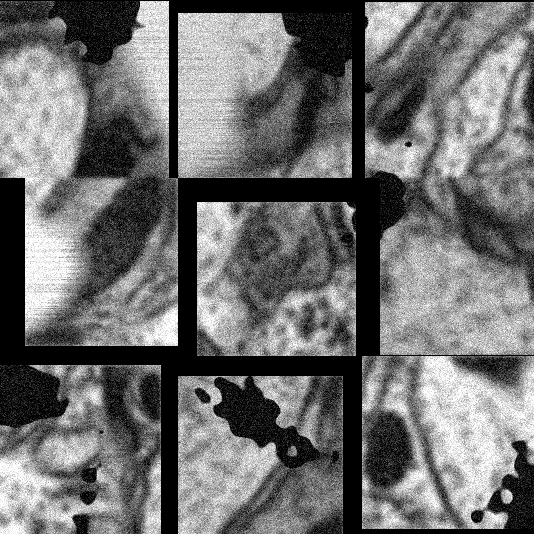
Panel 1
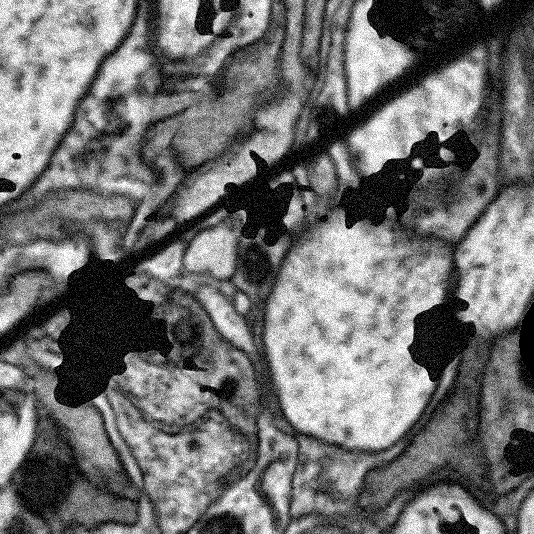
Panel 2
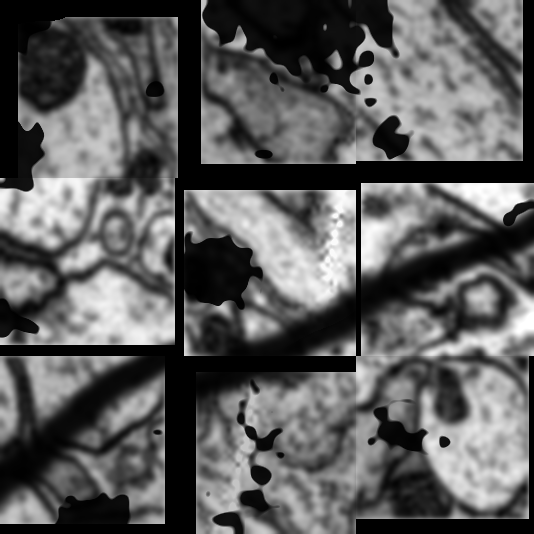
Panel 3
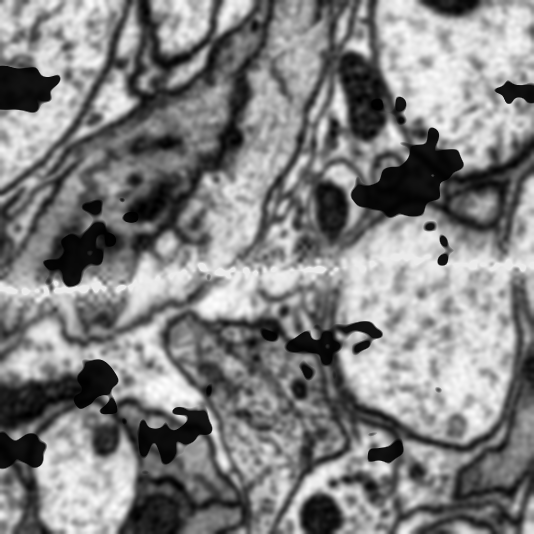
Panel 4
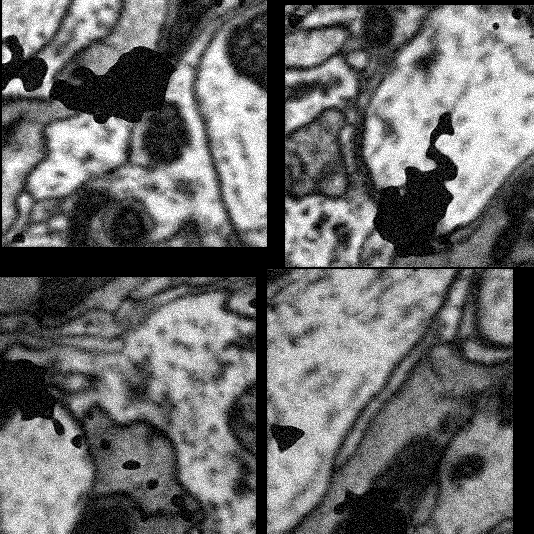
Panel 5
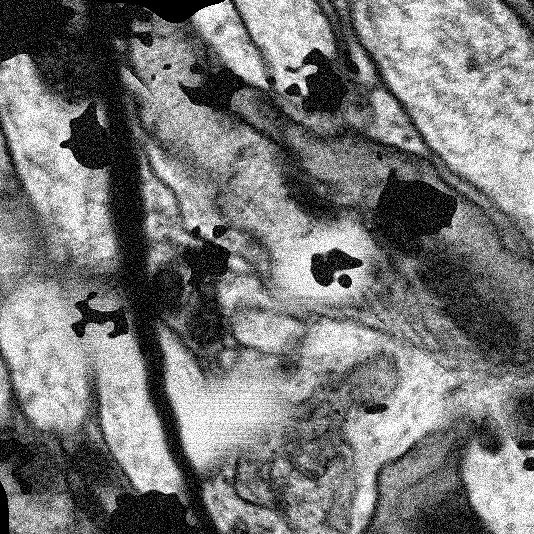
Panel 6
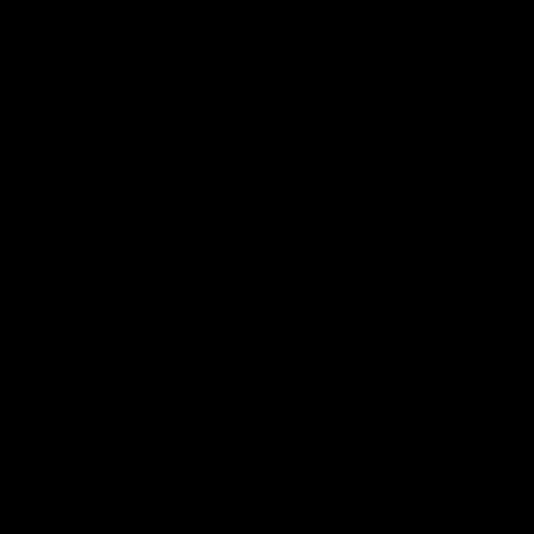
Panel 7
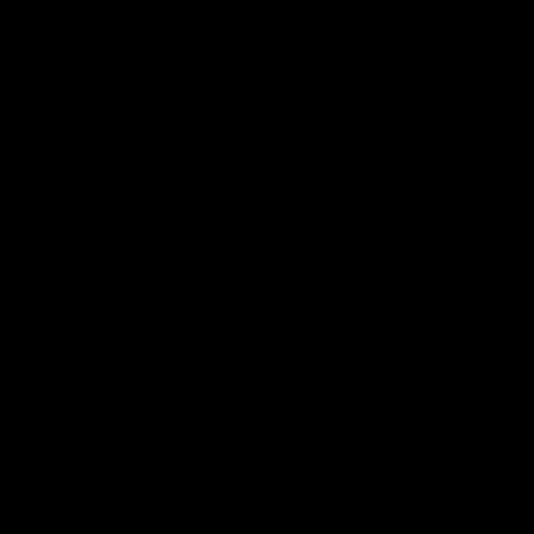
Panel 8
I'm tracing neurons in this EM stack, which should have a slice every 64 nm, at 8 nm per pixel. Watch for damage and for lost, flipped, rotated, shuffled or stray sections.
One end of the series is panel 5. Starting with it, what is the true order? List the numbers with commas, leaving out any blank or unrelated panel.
5, 1, 6, 4, 3, 2

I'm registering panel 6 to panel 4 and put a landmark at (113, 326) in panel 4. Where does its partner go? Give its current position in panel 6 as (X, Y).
(484, 356)

